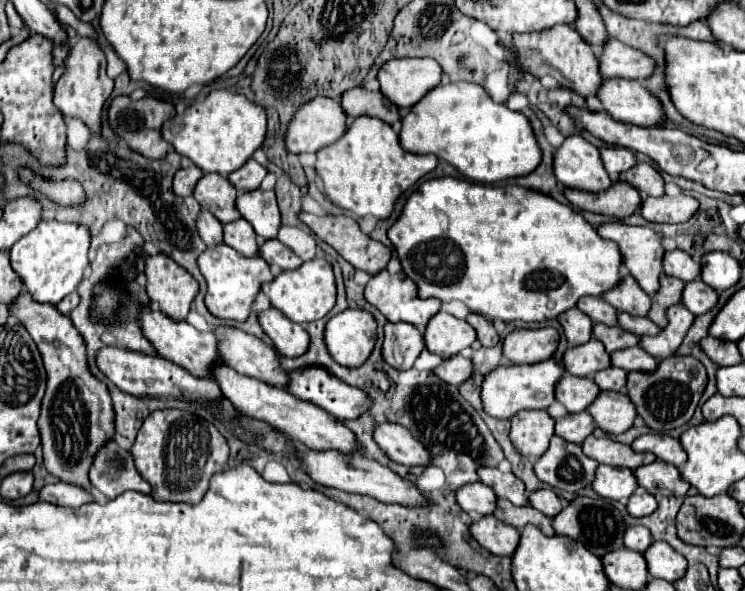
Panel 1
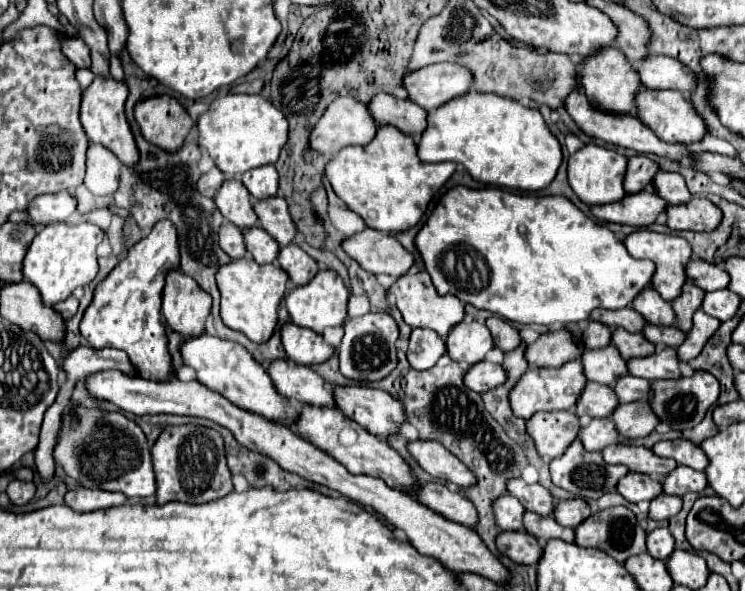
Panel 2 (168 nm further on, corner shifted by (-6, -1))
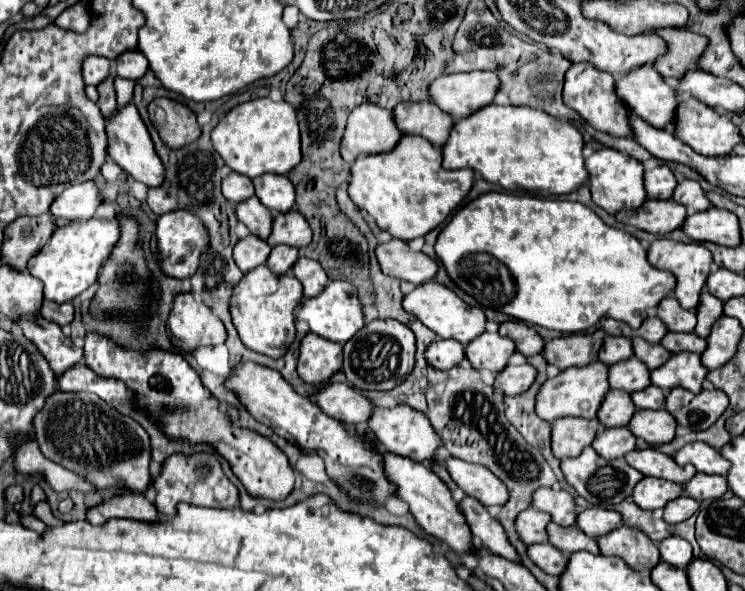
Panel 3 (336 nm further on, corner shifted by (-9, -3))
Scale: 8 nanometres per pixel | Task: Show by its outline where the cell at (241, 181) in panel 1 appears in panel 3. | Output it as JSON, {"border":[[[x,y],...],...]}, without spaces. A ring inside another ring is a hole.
{"border":[[[264,174],[252,182],[258,200],[272,212],[288,212],[294,206],[294,186],[286,176]]]}

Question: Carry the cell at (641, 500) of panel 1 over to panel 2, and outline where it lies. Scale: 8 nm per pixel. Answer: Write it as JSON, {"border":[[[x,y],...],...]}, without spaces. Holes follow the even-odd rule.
{"border":[[[661,494],[655,500],[651,500],[649,518],[653,518],[653,520],[667,520],[667,518],[679,514],[681,508],[683,508],[683,500],[679,496]]]}

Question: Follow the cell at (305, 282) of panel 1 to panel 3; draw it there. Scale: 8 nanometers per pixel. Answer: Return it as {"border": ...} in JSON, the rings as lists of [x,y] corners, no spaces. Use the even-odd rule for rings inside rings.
{"border":[[[330,280],[318,296],[304,300],[300,304],[296,318],[308,322],[310,332],[314,332],[326,340],[340,342],[340,344],[348,342],[364,326],[364,314],[362,314],[362,306],[358,302],[356,288],[350,286],[348,282],[342,282],[342,280]]]}

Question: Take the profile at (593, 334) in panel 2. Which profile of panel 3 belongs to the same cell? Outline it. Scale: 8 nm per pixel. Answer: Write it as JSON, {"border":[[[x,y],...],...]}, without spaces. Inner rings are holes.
{"border":[[[606,336],[600,348],[600,362],[612,364],[618,360],[626,360],[632,356],[632,342],[624,336]]]}

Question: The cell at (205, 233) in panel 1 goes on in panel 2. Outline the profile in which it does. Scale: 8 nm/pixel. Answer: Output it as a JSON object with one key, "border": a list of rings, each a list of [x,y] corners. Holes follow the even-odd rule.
{"border":[[[225,222],[225,226],[221,228],[219,246],[231,256],[231,260],[239,260],[239,258],[243,258],[247,254],[243,232],[237,226],[233,226],[231,222]]]}

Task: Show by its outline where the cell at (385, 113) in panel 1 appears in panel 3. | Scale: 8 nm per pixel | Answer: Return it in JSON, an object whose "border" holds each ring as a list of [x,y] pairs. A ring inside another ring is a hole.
{"border":[[[430,100],[396,104],[392,114],[396,120],[396,128],[400,128],[400,132],[424,136],[436,148],[444,146],[444,142],[452,130],[452,118],[448,114],[444,114]]]}

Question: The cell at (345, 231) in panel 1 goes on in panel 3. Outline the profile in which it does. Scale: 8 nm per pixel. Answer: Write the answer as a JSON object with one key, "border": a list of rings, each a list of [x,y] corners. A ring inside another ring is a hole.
{"border":[[[388,240],[376,246],[376,260],[380,270],[398,280],[408,280],[412,284],[424,284],[434,280],[438,264],[422,252],[412,252],[404,240]]]}

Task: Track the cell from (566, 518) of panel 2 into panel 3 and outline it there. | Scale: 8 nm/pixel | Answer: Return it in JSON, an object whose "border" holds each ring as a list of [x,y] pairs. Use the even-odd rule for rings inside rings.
{"border":[[[592,506],[584,512],[580,512],[576,518],[576,526],[592,538],[598,538],[598,536],[614,530],[618,524],[622,524],[620,514],[614,510],[600,508],[600,506]]]}

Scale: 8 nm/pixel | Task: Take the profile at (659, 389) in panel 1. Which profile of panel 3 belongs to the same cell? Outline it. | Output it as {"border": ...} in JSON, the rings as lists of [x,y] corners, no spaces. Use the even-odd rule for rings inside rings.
{"border":[[[672,388],[666,394],[664,408],[676,418],[678,426],[706,430],[728,408],[728,396],[724,396],[724,392],[718,388],[702,390],[700,394],[688,392],[684,388]]]}

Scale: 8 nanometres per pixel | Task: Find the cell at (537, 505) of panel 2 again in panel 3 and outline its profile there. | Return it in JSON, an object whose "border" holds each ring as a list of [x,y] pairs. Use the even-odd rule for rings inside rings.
{"border":[[[538,488],[532,494],[532,506],[536,510],[548,512],[552,516],[552,522],[560,526],[572,526],[576,520],[576,504],[566,490]]]}

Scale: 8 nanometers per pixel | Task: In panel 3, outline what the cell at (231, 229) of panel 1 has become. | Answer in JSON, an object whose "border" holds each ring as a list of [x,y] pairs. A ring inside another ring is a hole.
{"border":[[[280,244],[280,246],[272,248],[272,252],[270,252],[268,260],[266,260],[266,266],[274,274],[286,274],[292,268],[292,264],[296,262],[296,258],[298,258],[298,250],[296,248]]]}

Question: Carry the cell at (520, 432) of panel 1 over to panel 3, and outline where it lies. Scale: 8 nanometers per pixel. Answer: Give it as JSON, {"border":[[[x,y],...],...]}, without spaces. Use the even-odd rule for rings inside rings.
{"border":[[[560,418],[552,424],[552,454],[556,458],[578,456],[584,446],[592,444],[600,422],[596,418]]]}

